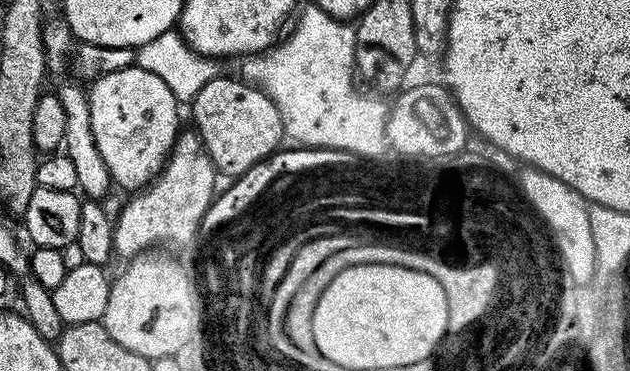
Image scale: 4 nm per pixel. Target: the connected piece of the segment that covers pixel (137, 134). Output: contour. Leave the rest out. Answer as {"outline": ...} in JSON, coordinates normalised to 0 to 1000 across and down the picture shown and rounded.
{"outline":[[[208,181],[197,191],[178,191],[178,202],[156,208],[141,232],[140,259],[144,294],[146,364],[151,369],[152,396],[157,399],[159,426],[165,429],[175,464],[176,491],[194,509],[224,515],[257,464],[270,410],[276,404],[276,385],[283,377],[286,340],[283,340],[284,272],[276,264],[273,245],[267,245],[267,224],[260,213],[241,202],[241,191],[229,191]]]}

